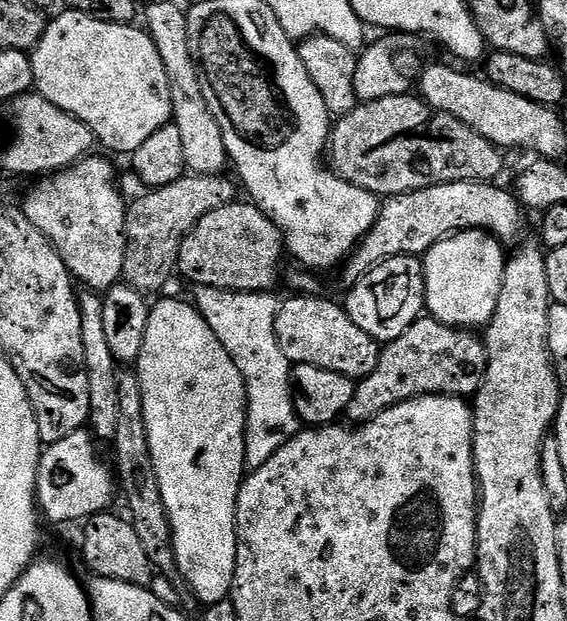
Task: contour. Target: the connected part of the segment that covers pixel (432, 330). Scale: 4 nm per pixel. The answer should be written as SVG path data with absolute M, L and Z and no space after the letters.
M423 315L395 341L379 352L376 371L354 386L352 403L345 416L354 423L365 423L413 397L444 393L448 397L473 398L486 381L486 346L481 336L469 329L445 325L435 317Z

